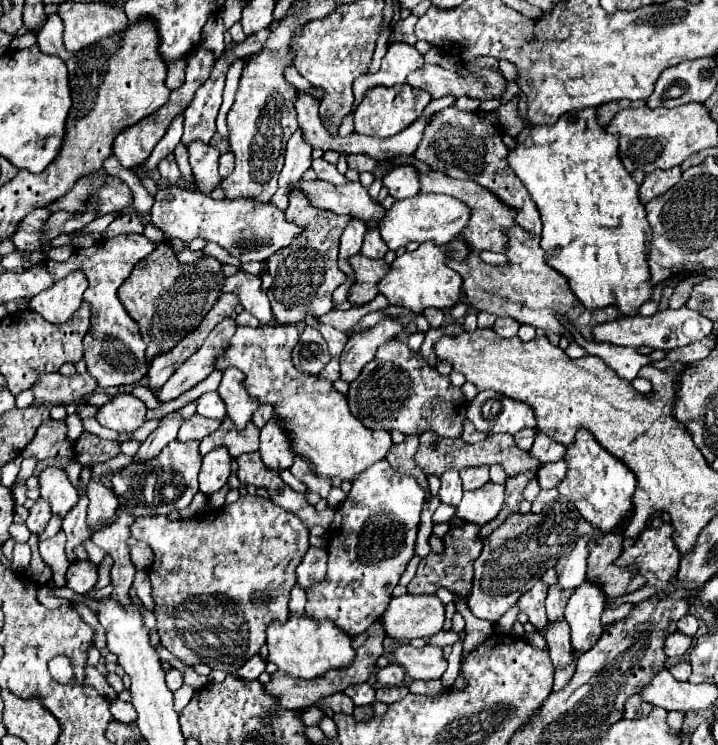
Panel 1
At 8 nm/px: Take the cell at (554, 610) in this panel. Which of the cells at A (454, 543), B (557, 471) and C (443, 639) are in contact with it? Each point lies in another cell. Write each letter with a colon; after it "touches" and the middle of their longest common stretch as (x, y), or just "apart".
A: apart
B: apart
C: apart

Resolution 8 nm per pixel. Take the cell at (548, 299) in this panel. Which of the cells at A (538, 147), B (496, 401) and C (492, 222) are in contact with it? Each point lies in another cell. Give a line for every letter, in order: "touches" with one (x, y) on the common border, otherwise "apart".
A: touches (570, 285)
B: apart
C: touches (507, 237)

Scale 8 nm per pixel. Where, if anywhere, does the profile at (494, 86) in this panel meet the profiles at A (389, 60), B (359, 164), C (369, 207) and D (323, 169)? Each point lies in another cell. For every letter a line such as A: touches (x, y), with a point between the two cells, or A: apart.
A: touches (414, 70)
B: apart
C: apart
D: apart

